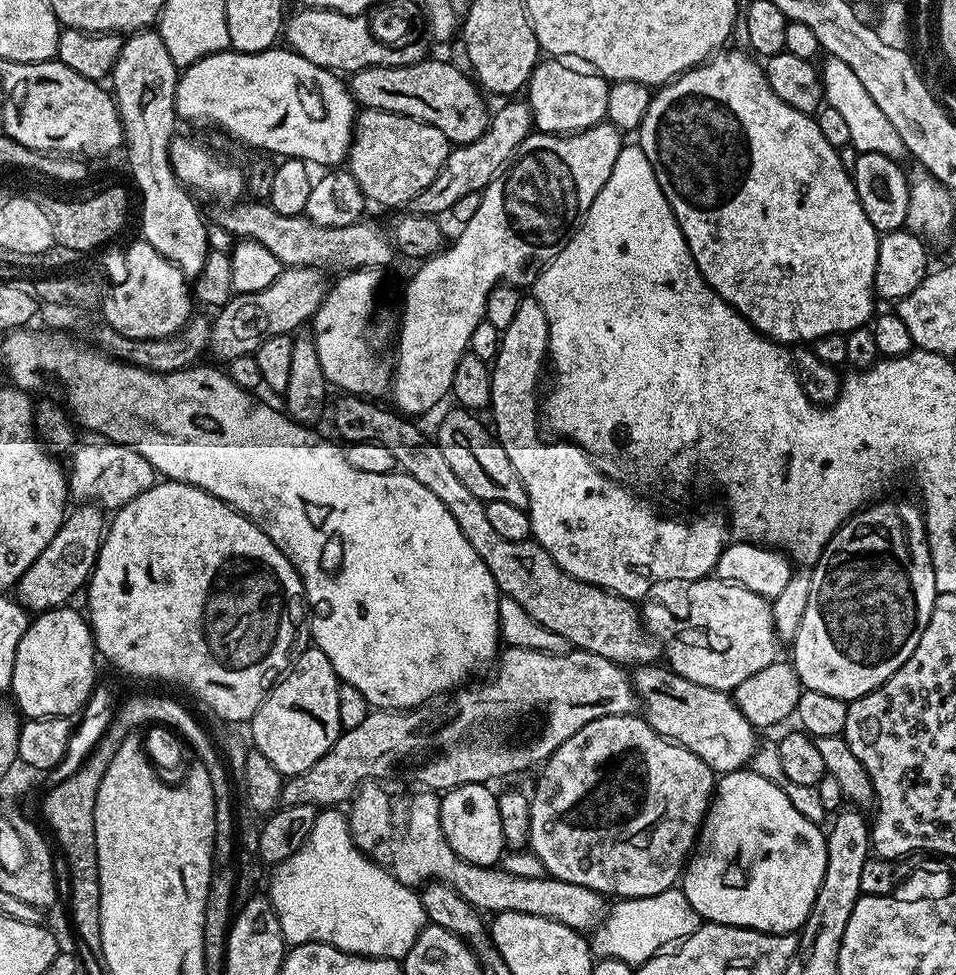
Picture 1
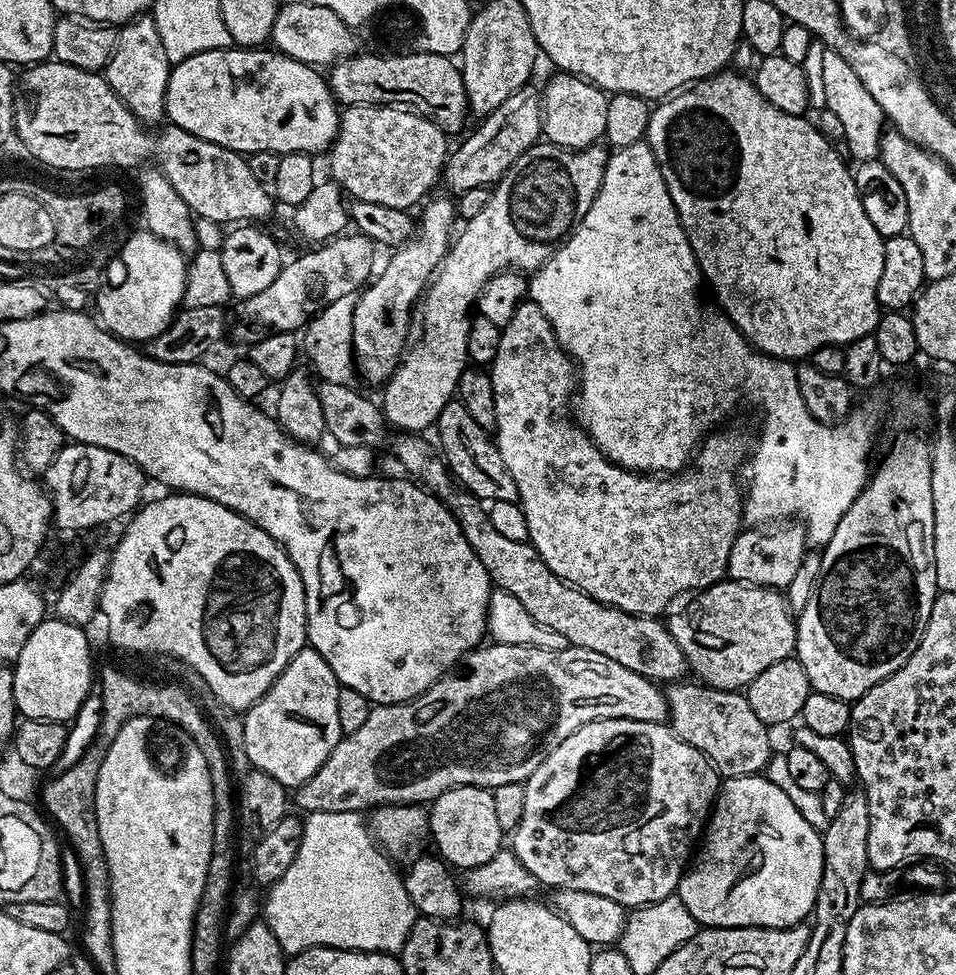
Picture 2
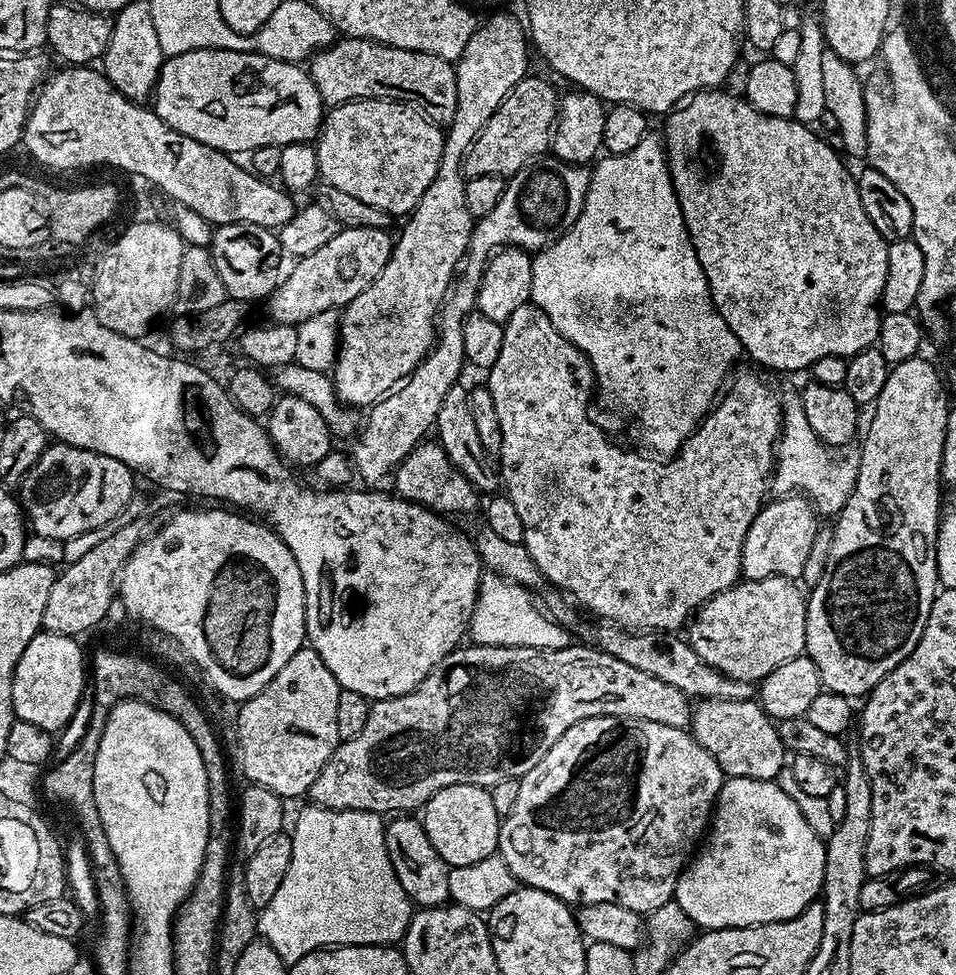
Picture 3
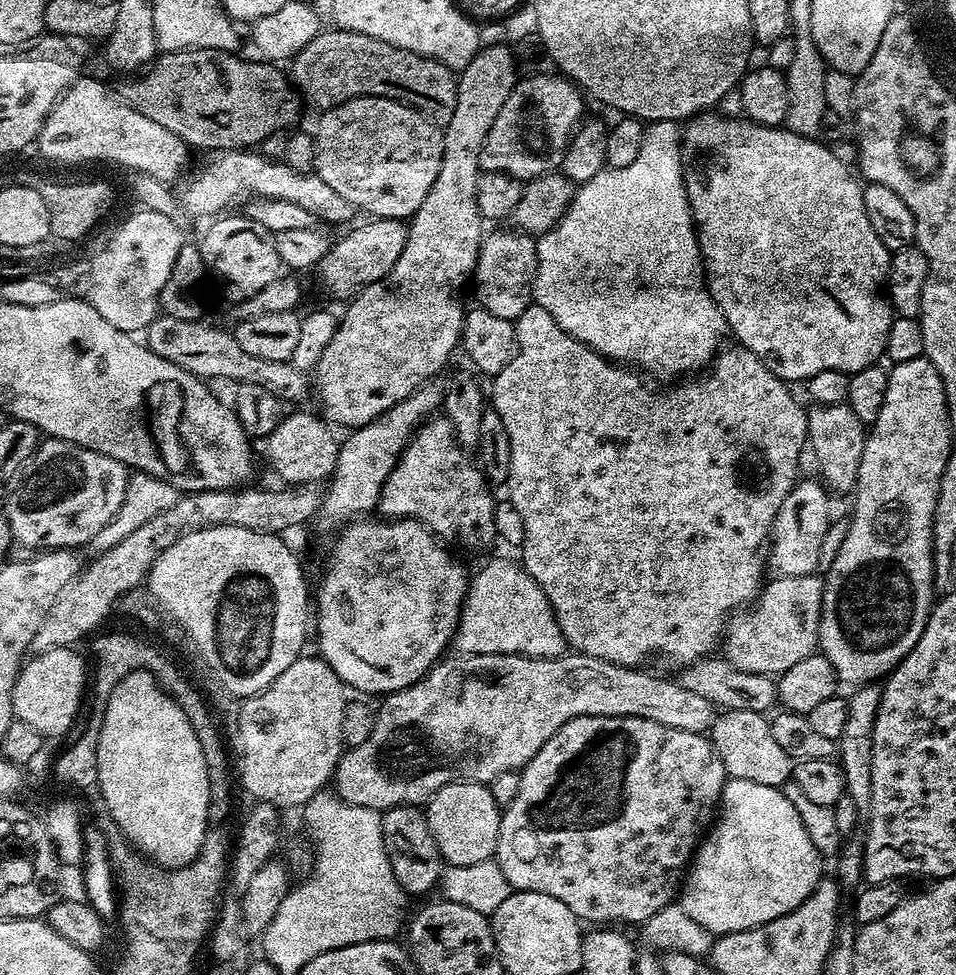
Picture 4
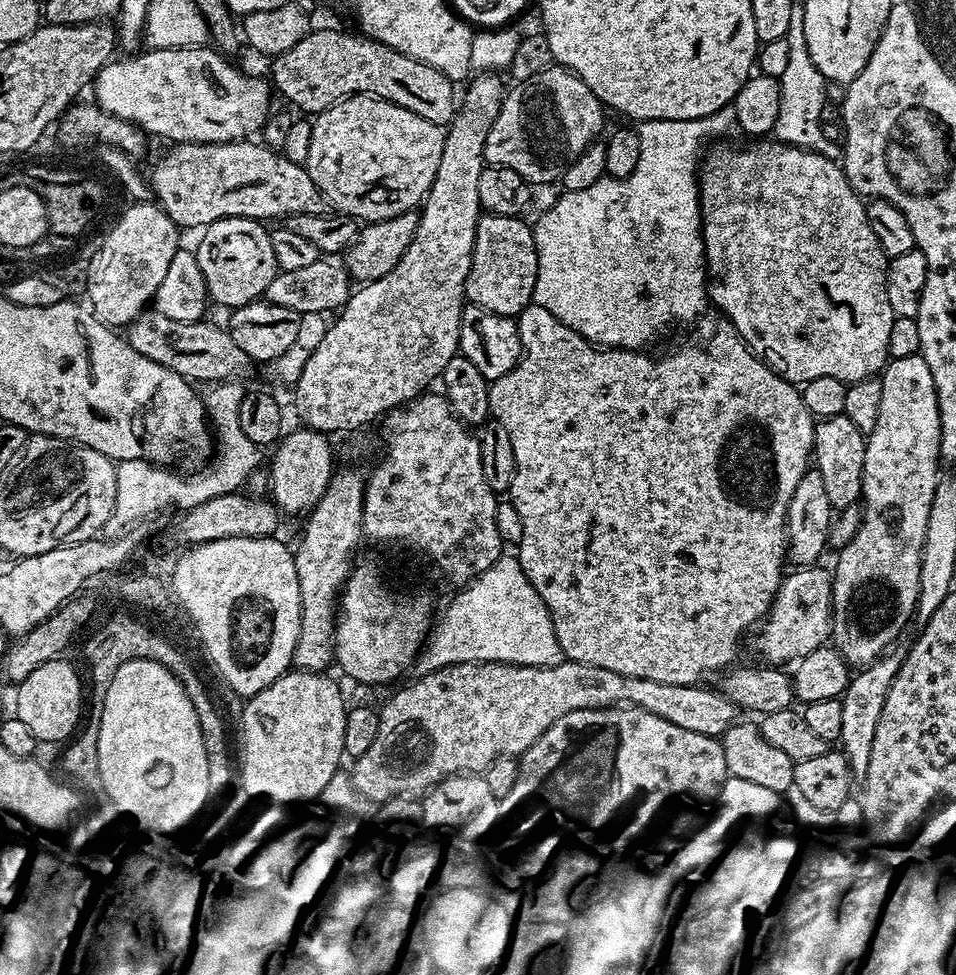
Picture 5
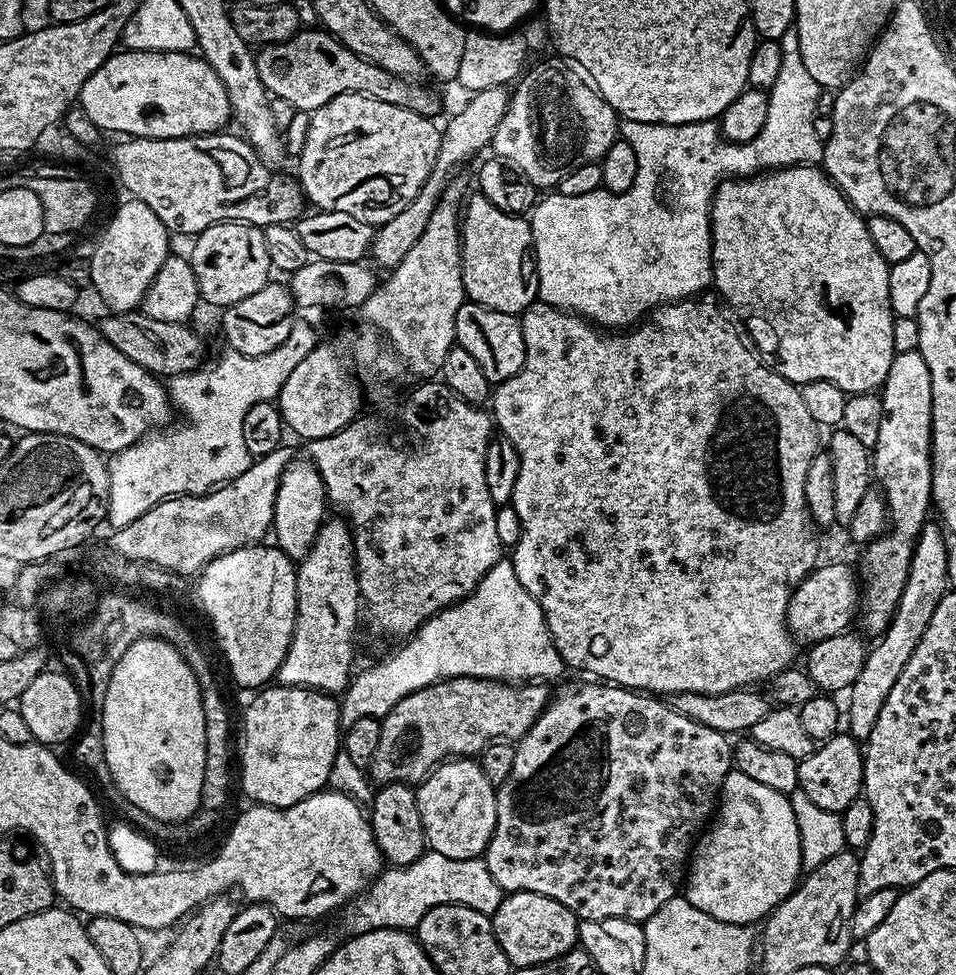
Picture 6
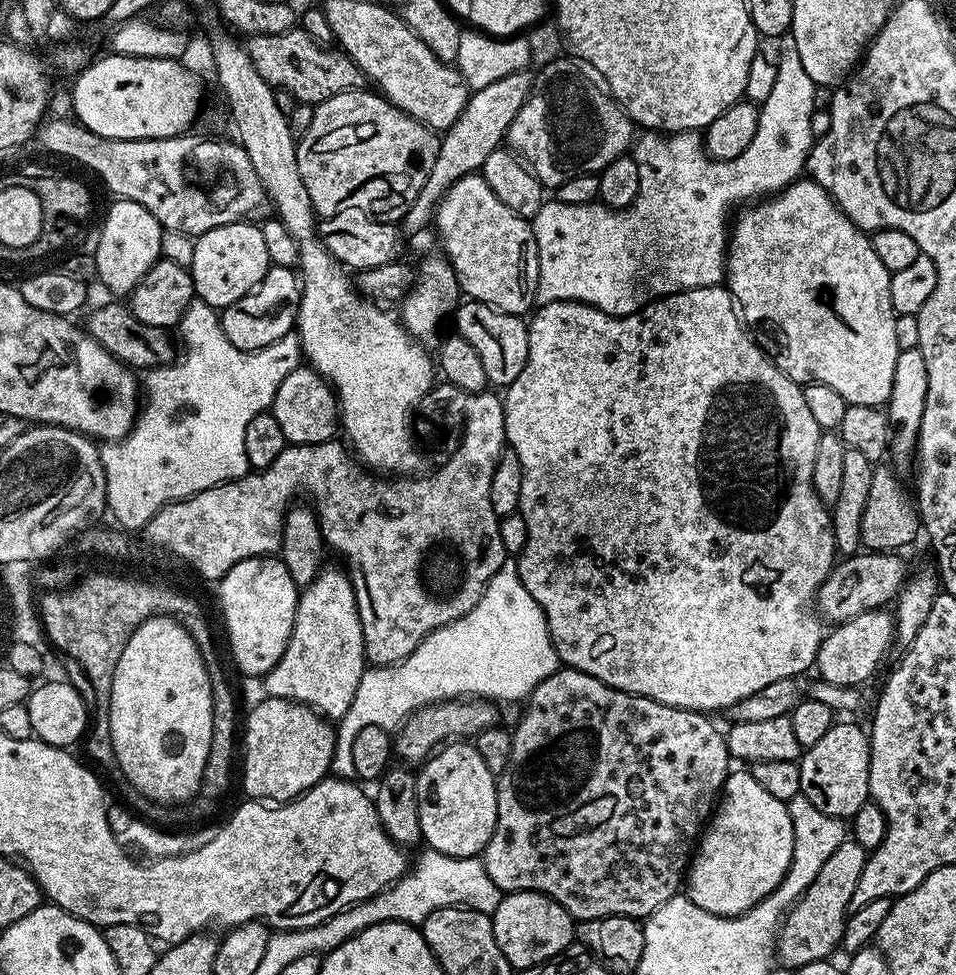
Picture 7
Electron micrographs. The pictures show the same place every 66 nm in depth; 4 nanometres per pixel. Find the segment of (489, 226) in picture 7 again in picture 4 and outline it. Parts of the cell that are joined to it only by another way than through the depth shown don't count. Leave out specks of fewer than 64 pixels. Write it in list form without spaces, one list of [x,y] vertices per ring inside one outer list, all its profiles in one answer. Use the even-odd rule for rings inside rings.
[[[492,232],[480,242],[480,253],[476,259],[474,284],[479,307],[498,314],[498,318],[515,321],[533,303],[532,283],[536,280],[536,240],[527,232]]]

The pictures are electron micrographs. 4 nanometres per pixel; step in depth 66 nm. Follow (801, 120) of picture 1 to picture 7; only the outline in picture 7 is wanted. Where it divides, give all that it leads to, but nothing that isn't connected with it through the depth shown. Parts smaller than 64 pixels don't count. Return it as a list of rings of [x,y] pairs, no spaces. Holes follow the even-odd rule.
[[[811,178],[795,180],[776,195],[741,207],[731,221],[726,245],[726,287],[743,319],[749,325],[765,324],[780,332],[780,356],[775,361],[793,382],[801,386],[831,386],[846,398],[848,405],[879,408],[887,405],[890,398],[894,366],[901,352],[894,334],[897,314],[890,302],[891,277],[878,254],[874,254],[871,239]]]

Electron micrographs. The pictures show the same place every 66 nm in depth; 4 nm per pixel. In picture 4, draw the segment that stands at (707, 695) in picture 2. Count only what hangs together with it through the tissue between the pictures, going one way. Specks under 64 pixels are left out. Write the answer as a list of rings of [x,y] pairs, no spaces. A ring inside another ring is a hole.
[[[750,710],[721,711],[712,721],[710,739],[716,748],[725,773],[733,780],[758,782],[762,786],[780,788],[789,783],[794,772],[794,762],[778,746],[770,734],[770,720],[765,713]]]

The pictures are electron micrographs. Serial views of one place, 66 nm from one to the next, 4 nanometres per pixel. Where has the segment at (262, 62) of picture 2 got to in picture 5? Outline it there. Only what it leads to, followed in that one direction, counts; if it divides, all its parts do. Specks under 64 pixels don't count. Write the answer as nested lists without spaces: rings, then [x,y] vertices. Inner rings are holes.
[[[215,47],[148,48],[131,58],[120,59],[124,60],[116,58],[105,64],[96,75],[95,103],[99,104],[103,112],[135,124],[149,137],[161,136],[164,140],[172,140],[168,142],[186,144],[229,144],[232,140],[251,137],[251,132],[258,131],[268,120],[274,97],[269,81],[239,72],[228,61],[231,59]]]

